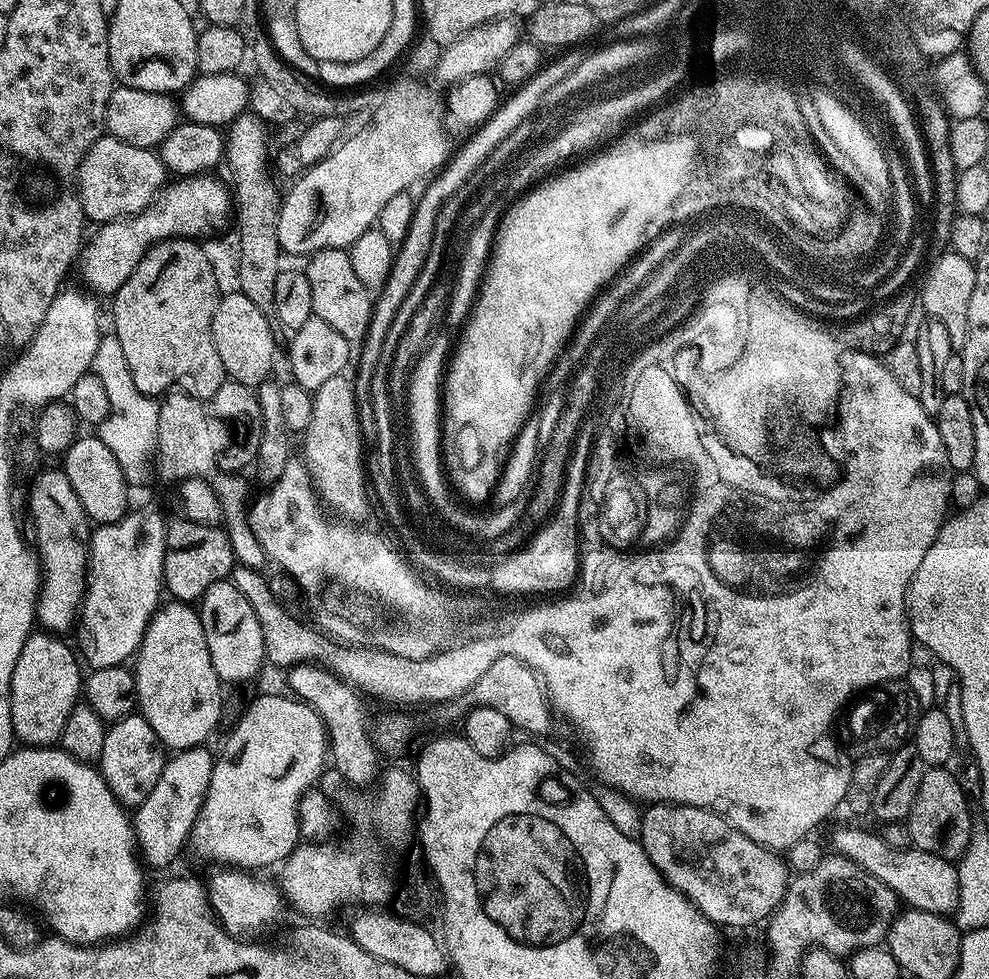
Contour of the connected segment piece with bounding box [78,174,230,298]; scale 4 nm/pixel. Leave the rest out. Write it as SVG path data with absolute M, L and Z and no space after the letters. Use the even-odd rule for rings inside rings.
M201 174L173 179L165 183L136 216L109 220L107 224L99 225L96 233L87 237L78 257L78 272L80 268L80 276L89 288L85 289L89 293L101 292L105 298L111 298L122 282L130 278L134 266L138 266L153 244L173 238L199 241L223 233L223 228L230 224L230 192L214 177L212 174Z

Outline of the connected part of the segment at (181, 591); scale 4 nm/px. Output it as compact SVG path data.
M181 518L181 520L176 520L167 525L168 529L168 549L164 551L164 588L166 589L167 595L168 592L173 601L183 601L183 602L196 602L199 601L200 596L202 594L206 594L206 590L210 590L210 586L214 586L214 582L218 582L219 580L227 580L229 579L230 573L234 568L234 557L232 554L231 543L228 540L228 535L225 532L223 527L218 526L218 528L212 528L216 526L209 526L207 523L198 521L198 520L189 520L187 518Z

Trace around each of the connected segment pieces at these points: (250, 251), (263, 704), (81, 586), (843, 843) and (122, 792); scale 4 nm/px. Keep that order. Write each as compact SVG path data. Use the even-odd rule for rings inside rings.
M245 110L236 116L225 131L224 164L232 178L232 206L234 209L234 226L238 228L238 279L239 291L242 292L254 306L258 306L264 315L275 317L274 285L277 274L282 270L280 256L282 249L278 242L277 224L280 217L282 194L277 190L268 174L270 168L270 152L266 140L267 127L260 116L250 110Z
M288 694L258 697L233 726L220 756L218 752L215 757L210 786L192 827L190 848L202 859L213 860L220 864L216 866L227 866L232 870L260 870L256 868L279 865L287 860L302 840L296 809L300 805L300 796L323 774L329 752L324 723L315 708Z
M59 467L44 472L32 484L28 492L28 508L32 511L32 524L36 527L36 544L40 562L40 591L36 593L36 620L41 629L53 634L68 634L77 623L82 612L84 594L88 583L90 567L90 521L86 510L82 510L82 502L78 502L78 494L74 494L74 486L70 486L70 478Z
M840 828L832 836L837 853L862 866L887 888L893 888L908 908L926 910L930 914L951 917L958 906L958 874L956 864L938 854L930 854L921 848L892 848L883 835L867 832L864 828Z
M141 714L124 716L109 723L107 730L106 742L102 742L102 758L98 762L98 771L106 786L110 786L117 802L123 804L125 809L135 810L142 802L146 802L146 798L150 798L150 790L158 786L158 778L162 778L166 763L166 748Z

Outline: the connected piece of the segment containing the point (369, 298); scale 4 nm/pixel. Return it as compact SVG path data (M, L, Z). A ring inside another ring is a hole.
M323 248L311 253L307 257L306 267L303 269L310 284L310 295L314 304L312 315L322 318L346 338L349 349L359 350L366 338L366 326L370 324L370 314L374 303L373 293L366 290L354 275L350 266L348 253L343 248Z

